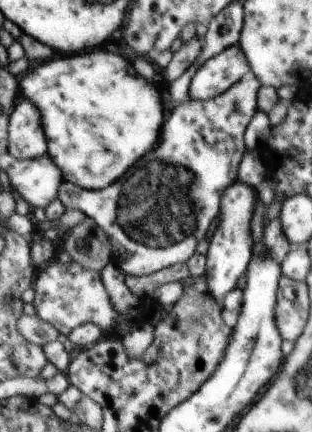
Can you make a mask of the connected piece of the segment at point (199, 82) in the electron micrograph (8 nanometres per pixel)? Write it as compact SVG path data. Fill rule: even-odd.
M227 47L198 68L189 85L189 96L192 100L205 100L220 95L250 70L242 48Z

